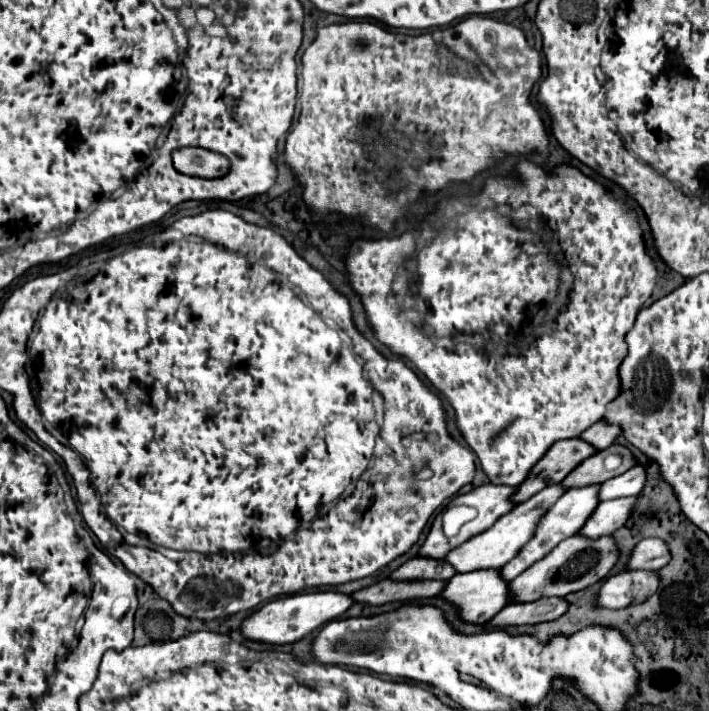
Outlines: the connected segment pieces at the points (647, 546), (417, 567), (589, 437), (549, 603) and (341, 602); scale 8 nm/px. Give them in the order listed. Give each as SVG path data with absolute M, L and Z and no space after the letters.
M643 539L631 555L629 569L653 569L659 571L663 565L671 561L671 551L667 551L667 543L655 539Z
M413 557L403 563L397 571L391 573L391 579L397 581L413 581L413 579L451 579L455 569L447 565L443 559L429 559L429 557Z
M597 421L587 431L581 433L581 439L585 439L587 443L591 443L593 447L597 447L601 451L601 449L609 447L619 437L619 433L621 433L619 425L611 425L607 421Z
M543 597L539 601L531 603L511 603L505 609L501 609L489 625L493 627L509 627L509 625L529 625L529 623L541 623L561 617L567 611L567 599L561 597Z
M311 591L311 593L295 593L295 595L287 595L281 599L273 599L267 605L263 605L259 611L255 611L253 615L249 615L243 625L241 631L247 639L255 639L255 641L265 641L265 643L293 643L299 641L303 637L309 637L311 631L319 629L321 625L325 625L331 619L341 617L351 605L353 605L353 597L347 593L339 593L339 591Z

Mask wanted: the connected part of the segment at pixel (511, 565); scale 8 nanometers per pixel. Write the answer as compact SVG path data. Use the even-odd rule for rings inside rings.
M589 485L589 487L583 487L583 489L569 489L569 491L565 491L565 495L543 515L543 519L541 519L541 523L539 523L539 527L537 527L535 537L519 551L519 555L517 555L513 561L509 561L509 563L501 569L503 579L507 579L507 581L515 579L515 577L521 575L527 567L531 567L535 561L539 561L539 559L543 559L547 553L551 553L551 551L559 545L559 541L563 541L563 539L567 539L567 537L579 533L581 527L587 523L587 517L591 517L591 511L597 509L597 505L599 505L599 485Z

